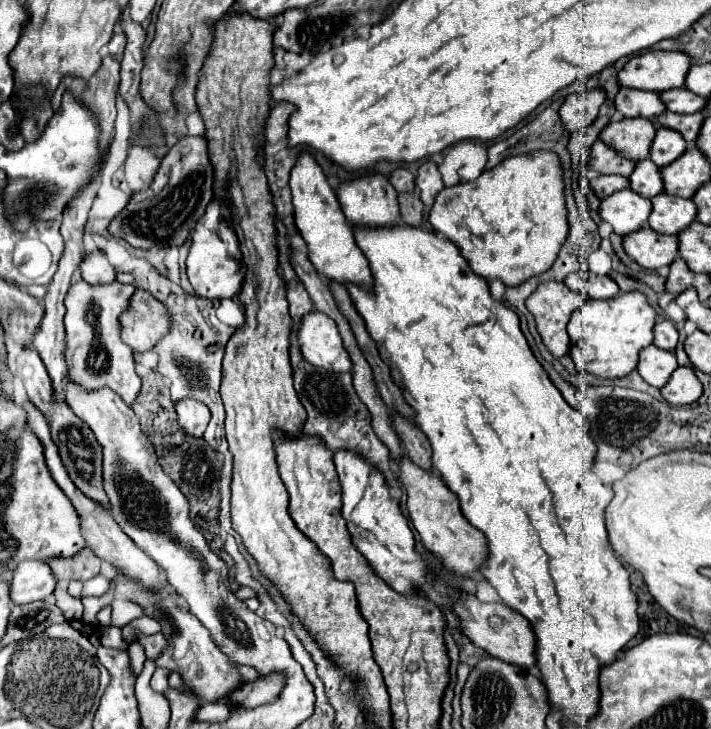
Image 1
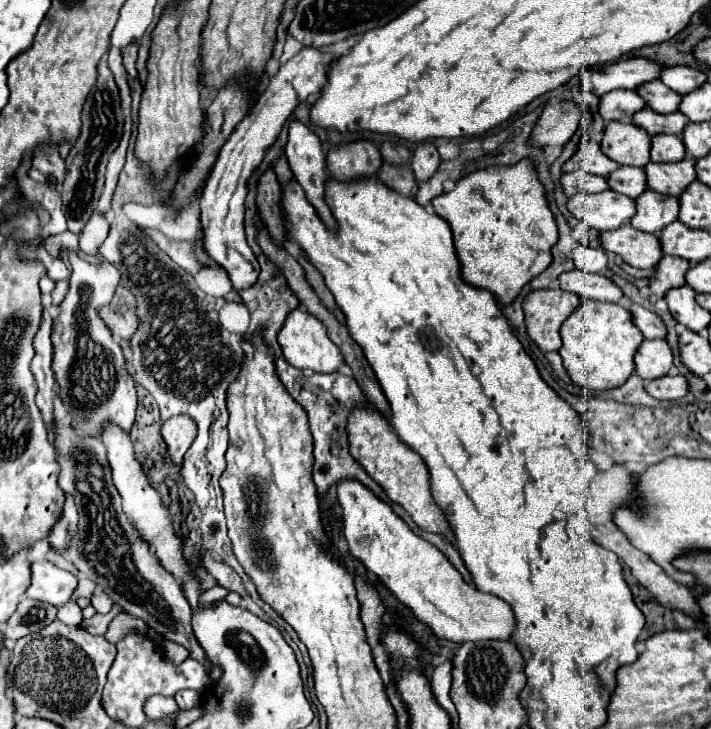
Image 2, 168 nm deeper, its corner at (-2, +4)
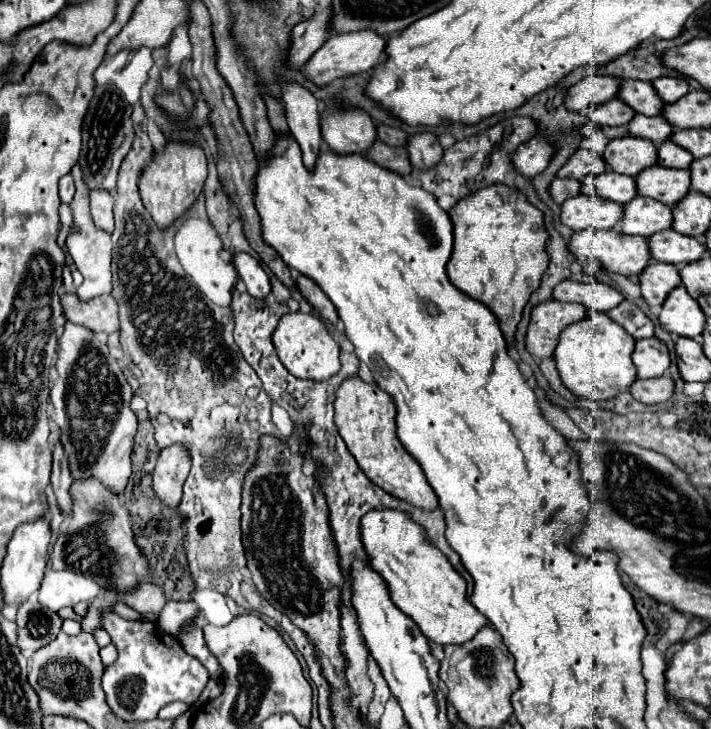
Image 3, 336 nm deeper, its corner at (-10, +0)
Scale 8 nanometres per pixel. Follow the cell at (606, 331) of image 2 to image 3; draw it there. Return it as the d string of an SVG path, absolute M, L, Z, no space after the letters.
M589 312L587 318L567 326L555 348L555 366L559 378L567 390L571 390L579 398L591 400L609 400L619 392L627 390L635 382L635 366L631 364L631 352L635 348L635 340L619 328L619 324L607 320L605 314Z

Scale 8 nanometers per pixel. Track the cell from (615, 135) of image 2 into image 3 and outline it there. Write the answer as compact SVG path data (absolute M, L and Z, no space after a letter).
M635 136L615 138L607 144L603 160L611 166L613 172L637 176L641 172L639 168L645 170L657 164L657 148L653 146L651 140L645 138L635 138Z

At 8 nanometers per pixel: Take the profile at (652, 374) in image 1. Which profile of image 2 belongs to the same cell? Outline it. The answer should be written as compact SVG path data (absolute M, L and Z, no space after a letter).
M643 340L635 354L635 374L655 380L673 370L673 352L665 340Z

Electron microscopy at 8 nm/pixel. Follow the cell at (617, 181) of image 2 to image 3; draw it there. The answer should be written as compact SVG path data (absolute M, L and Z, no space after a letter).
M613 170L583 180L581 192L589 196L601 196L603 200L611 200L619 204L627 204L637 196L635 178L625 174L615 174Z

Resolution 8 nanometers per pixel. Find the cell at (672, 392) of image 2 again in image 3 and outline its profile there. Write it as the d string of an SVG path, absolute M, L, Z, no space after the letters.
M659 376L659 378L647 378L647 380L635 380L629 386L629 394L643 402L643 404L659 404L667 402L673 394L673 380L669 376Z

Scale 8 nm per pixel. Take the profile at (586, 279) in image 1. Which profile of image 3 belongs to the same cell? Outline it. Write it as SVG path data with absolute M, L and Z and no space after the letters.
M565 280L553 288L553 298L559 302L577 302L595 312L607 312L623 300L623 296L615 288L593 280L591 282Z

